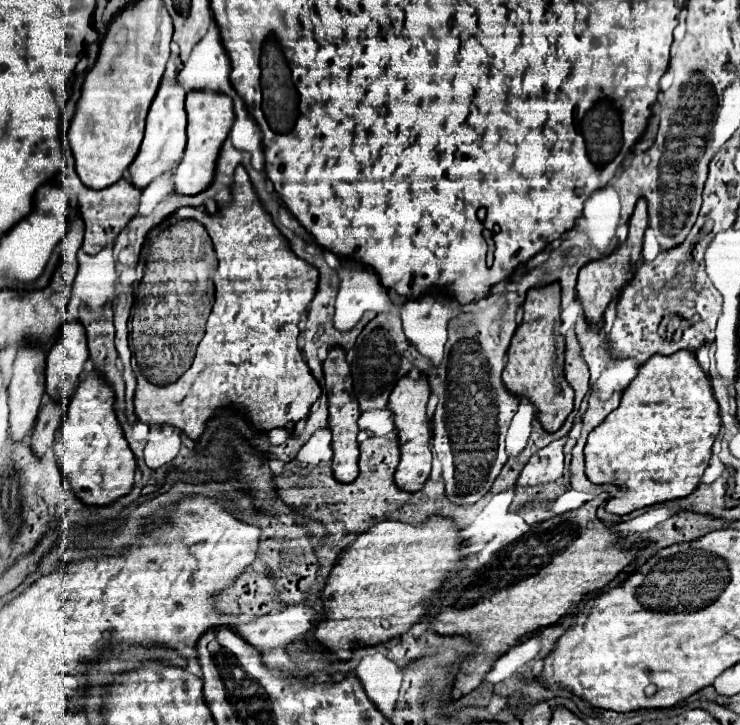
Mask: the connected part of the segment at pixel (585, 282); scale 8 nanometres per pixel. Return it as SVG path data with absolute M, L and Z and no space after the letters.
M640 198L636 202L634 214L632 214L632 218L628 222L628 238L626 238L626 242L618 244L618 248L612 254L608 254L608 256L604 256L600 260L592 260L592 262L588 262L586 266L580 268L576 292L578 292L578 298L582 302L584 314L586 314L588 322L592 322L592 324L598 324L602 320L604 308L610 304L612 296L616 296L620 292L620 288L628 282L628 276L632 276L632 268L636 268L636 264L640 262L642 236L644 236L644 230L648 226L648 212L646 212L646 208L648 208L646 198Z

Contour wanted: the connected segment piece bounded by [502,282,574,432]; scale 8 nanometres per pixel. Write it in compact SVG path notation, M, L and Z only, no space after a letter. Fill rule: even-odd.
M552 282L540 288L530 288L524 300L524 320L512 336L508 364L502 372L502 380L512 394L528 396L530 402L534 402L538 420L548 432L554 432L562 426L574 404L574 390L564 378L566 342L556 330L560 324L560 284Z

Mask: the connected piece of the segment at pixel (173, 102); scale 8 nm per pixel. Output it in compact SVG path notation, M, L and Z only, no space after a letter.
M178 78L162 80L156 98L150 106L146 120L146 134L138 156L130 164L130 180L138 188L146 188L156 176L166 172L174 162L180 160L186 146L186 110L184 110L184 88Z

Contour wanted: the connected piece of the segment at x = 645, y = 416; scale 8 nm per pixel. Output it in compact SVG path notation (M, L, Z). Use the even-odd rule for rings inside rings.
M678 350L670 356L656 354L638 368L636 378L622 394L620 406L590 432L584 448L586 476L596 484L614 482L620 486L620 494L616 498L610 498L606 504L608 512L620 516L644 506L684 498L698 486L704 470L708 468L712 448L720 436L720 430L722 418L718 402L712 394L710 378L702 370L696 356L690 350Z

